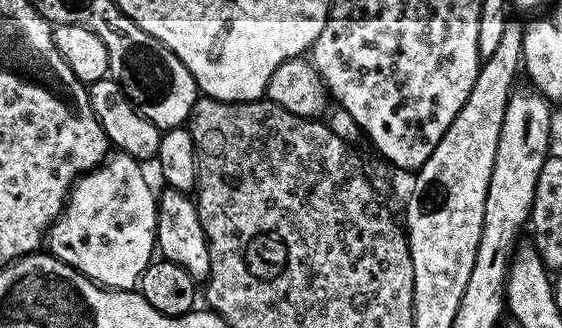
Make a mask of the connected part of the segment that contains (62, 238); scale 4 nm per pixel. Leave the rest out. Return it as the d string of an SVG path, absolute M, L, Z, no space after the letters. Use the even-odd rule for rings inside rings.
M115 152L102 166L82 175L72 186L66 206L45 239L46 249L55 258L109 290L135 290L157 250L157 194L151 190L134 194L135 181L139 178L135 169L134 158ZM142 202L147 206L139 206Z

